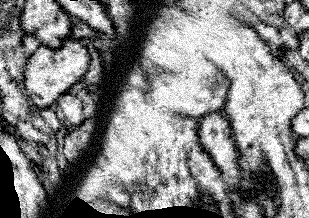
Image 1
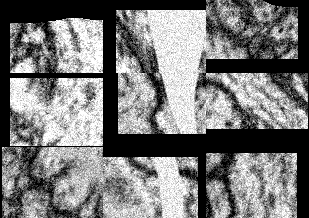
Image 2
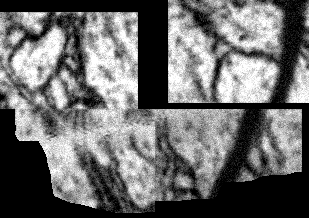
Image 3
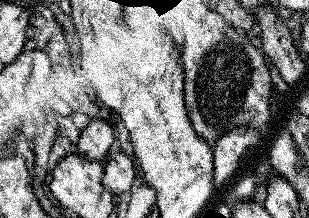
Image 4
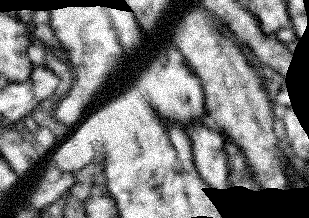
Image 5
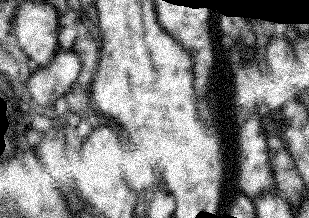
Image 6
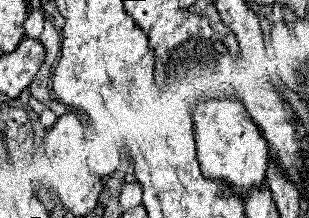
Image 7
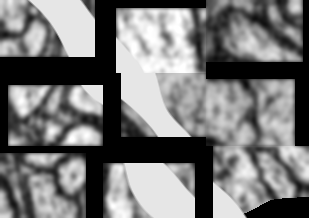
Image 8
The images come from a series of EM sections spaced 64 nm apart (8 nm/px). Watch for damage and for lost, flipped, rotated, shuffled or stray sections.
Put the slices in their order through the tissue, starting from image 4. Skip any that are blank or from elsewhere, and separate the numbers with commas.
4, 6, 7, 5, 8, 2, 3, 1

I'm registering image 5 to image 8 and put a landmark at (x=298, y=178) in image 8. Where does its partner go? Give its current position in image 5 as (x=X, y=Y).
(x=227, y=149)

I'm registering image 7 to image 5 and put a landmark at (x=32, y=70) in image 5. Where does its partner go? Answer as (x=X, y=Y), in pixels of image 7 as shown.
(x=27, y=39)

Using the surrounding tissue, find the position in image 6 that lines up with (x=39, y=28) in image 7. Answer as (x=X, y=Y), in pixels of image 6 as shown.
(x=77, y=38)

